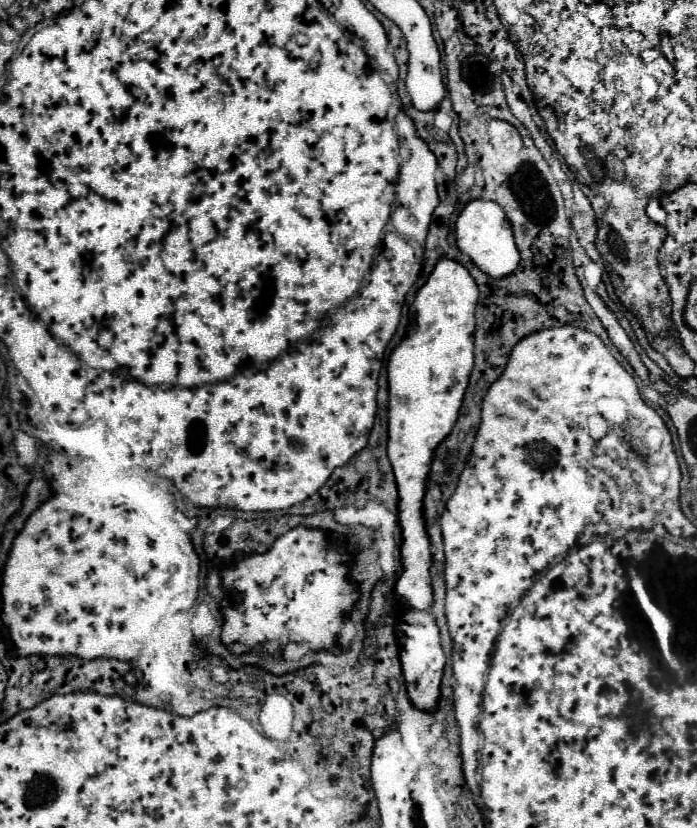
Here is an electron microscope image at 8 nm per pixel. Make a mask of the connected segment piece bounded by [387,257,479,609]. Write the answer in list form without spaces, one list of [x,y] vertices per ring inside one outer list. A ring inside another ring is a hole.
[[[441,257],[429,275],[427,283],[417,291],[411,307],[417,329],[405,337],[391,353],[387,363],[389,375],[389,409],[387,454],[391,459],[397,489],[399,489],[399,523],[403,529],[401,563],[403,573],[395,583],[395,599],[401,607],[429,609],[433,601],[431,591],[431,545],[423,521],[423,495],[433,461],[433,449],[451,433],[463,393],[473,369],[473,333],[477,283],[469,271],[449,259]]]

